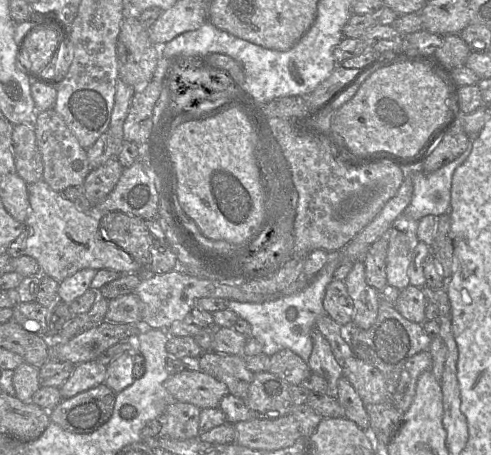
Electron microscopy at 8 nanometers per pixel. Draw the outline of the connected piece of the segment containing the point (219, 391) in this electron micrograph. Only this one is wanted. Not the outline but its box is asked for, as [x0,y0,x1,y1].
[164,370,229,410]

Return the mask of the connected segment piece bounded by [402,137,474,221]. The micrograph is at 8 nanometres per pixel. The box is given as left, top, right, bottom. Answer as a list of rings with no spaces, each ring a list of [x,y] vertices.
[[[470,137],[467,148],[459,157],[432,173],[424,173],[419,169],[411,170],[413,193],[402,215],[419,221],[426,215],[439,217],[449,213],[452,176],[470,155],[473,140],[474,138]]]

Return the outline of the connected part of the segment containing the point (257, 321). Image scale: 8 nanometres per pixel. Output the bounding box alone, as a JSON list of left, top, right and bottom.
[228,253,340,362]

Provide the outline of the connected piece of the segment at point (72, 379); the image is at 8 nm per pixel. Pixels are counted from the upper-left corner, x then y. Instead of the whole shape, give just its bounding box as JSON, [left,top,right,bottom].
[60,360,107,399]

